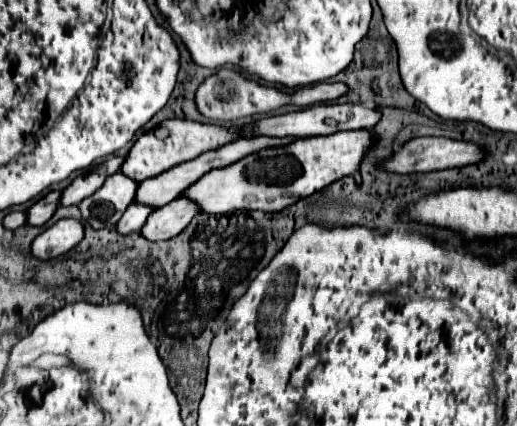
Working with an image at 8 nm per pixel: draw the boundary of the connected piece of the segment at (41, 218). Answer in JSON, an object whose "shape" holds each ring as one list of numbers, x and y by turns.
{"shape":[[51,191,47,193,43,199,39,199,29,211,29,225,45,225,53,215,55,211,59,209,61,205,61,191]]}

